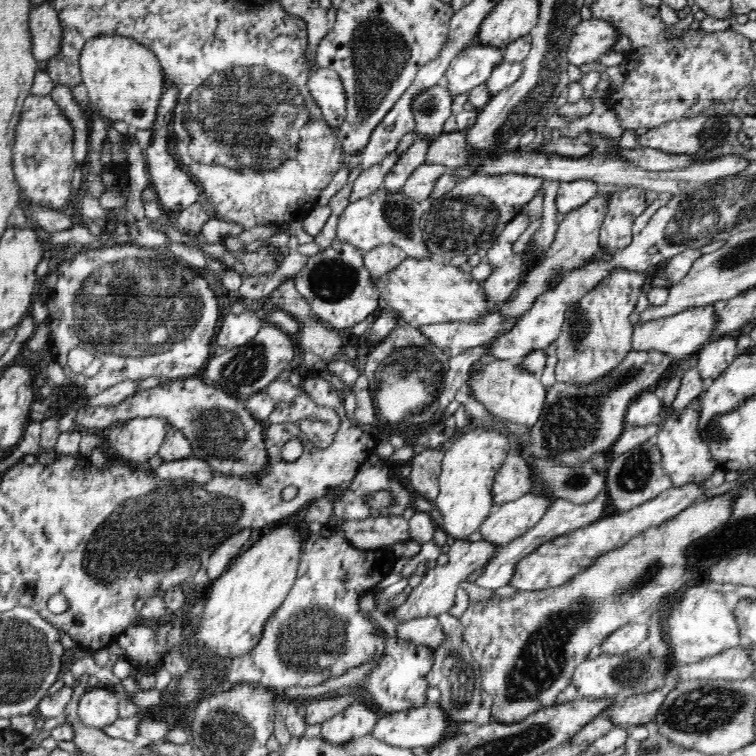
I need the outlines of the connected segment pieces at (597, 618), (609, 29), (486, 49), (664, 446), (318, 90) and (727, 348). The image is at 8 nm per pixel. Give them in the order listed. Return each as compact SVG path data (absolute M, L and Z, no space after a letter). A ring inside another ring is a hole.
M725 494L723 496L700 500L692 504L689 508L686 508L686 510L682 510L678 516L670 518L670 520L667 520L660 526L652 527L641 532L624 546L611 550L609 553L604 553L593 562L590 568L577 574L574 578L560 586L553 586L534 592L520 591L507 598L494 595L492 598L488 598L488 600L484 600L484 602L469 602L467 609L460 617L463 626L463 639L468 643L472 657L474 657L474 660L480 665L481 688L484 692L493 696L493 705L491 706L492 720L501 721L502 724L512 724L512 722L524 720L526 716L529 716L529 714L537 710L556 705L556 696L570 684L572 674L574 674L574 668L587 659L589 653L595 646L602 645L603 640L608 638L615 630L618 630L618 628L625 624L634 622L636 616L644 612L647 608L655 608L657 603L668 598L670 594L676 593L680 586L684 584L684 582L682 582L682 576L684 576L684 572L686 572L686 547L695 540L698 540L698 538L704 538L716 527L721 527L725 523L730 524L732 522L732 508L734 508L736 496L738 496L738 494L732 497L729 494Z
M596 18L582 20L574 30L570 46L566 50L568 61L576 66L596 62L606 52L613 50L619 34L619 29L610 22Z
M476 44L458 53L446 70L442 83L452 96L469 93L486 83L491 72L504 61L505 47Z
M696 398L684 411L671 412L654 439L662 455L664 472L676 488L684 484L704 484L712 478L718 467L718 462L713 459L709 447L700 439L698 433L700 409L700 398Z
M316 66L309 73L307 87L331 127L342 124L346 116L346 93L338 73Z
M718 336L705 343L695 354L696 368L703 380L708 383L716 380L737 358L736 341L736 336Z

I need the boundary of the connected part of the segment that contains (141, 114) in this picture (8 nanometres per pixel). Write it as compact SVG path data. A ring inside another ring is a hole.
M95 35L82 48L79 65L89 102L96 106L101 116L114 122L122 120L133 131L152 129L167 83L162 65L150 49L122 35Z

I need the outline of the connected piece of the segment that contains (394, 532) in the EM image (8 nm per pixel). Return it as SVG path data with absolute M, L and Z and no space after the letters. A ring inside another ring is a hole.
M403 516L350 520L341 524L341 531L352 546L364 550L390 548L396 542L410 539L409 521Z

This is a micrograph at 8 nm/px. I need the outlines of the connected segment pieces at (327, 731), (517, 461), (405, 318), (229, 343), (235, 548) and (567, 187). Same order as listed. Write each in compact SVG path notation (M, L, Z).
M356 702L321 724L321 737L334 745L371 734L381 713L370 704Z
M514 447L506 455L492 482L493 502L502 506L529 494L533 485L530 464L523 452Z
M435 256L422 258L406 257L394 270L373 280L380 291L383 310L392 310L399 321L414 325L442 324L445 322L467 322L490 314L487 295L483 285L470 274L450 265L447 260Z
M244 310L241 314L227 313L222 318L216 342L218 346L223 346L227 350L246 344L256 336L264 323L254 310Z
M242 529L225 540L209 556L207 574L211 581L217 579L227 571L229 564L240 555L242 546L252 538L252 529Z
M573 180L559 182L559 189L555 203L557 212L568 214L575 208L586 204L586 202L596 197L597 183L591 180Z

